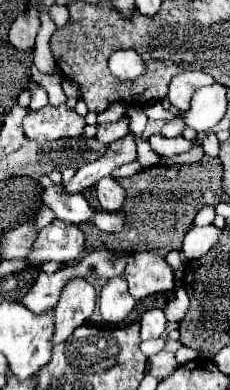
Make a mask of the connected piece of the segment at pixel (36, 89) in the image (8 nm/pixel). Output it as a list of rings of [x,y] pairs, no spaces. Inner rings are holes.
[[[31,79],[27,89],[31,91],[31,105],[29,105],[29,109],[33,109],[33,111],[43,109],[47,105],[47,91],[37,81],[33,81],[33,79]]]

